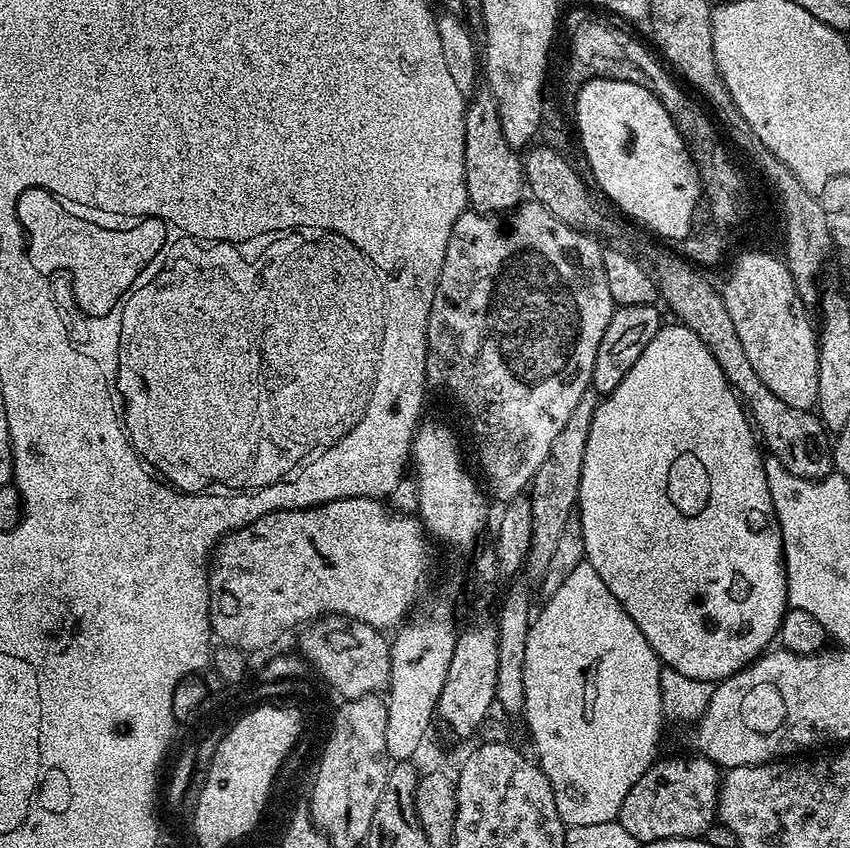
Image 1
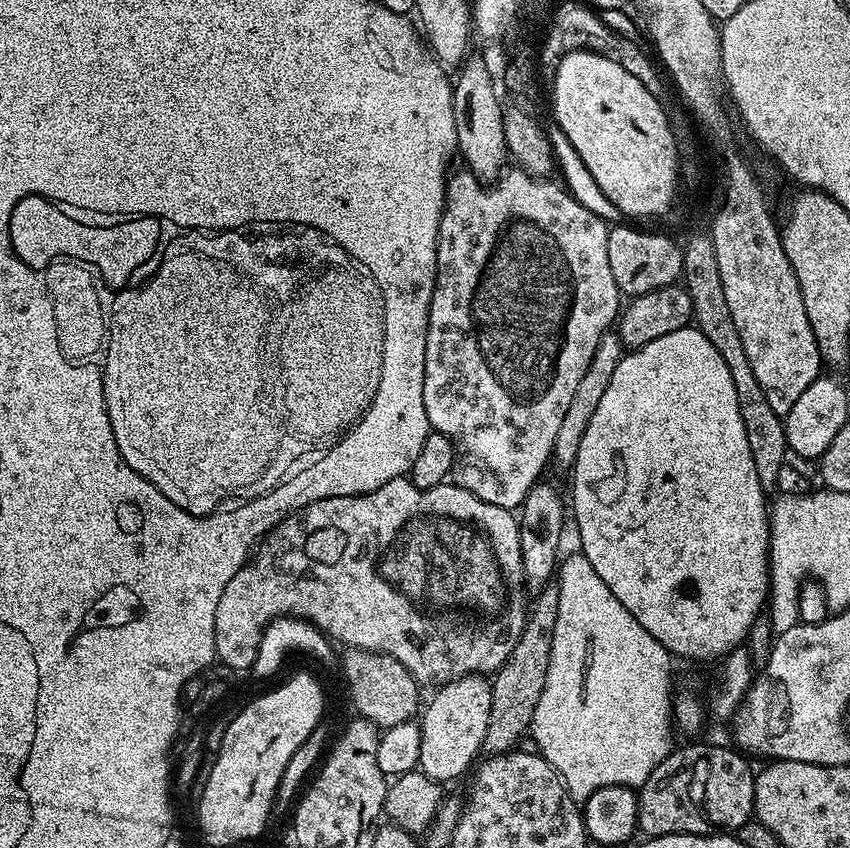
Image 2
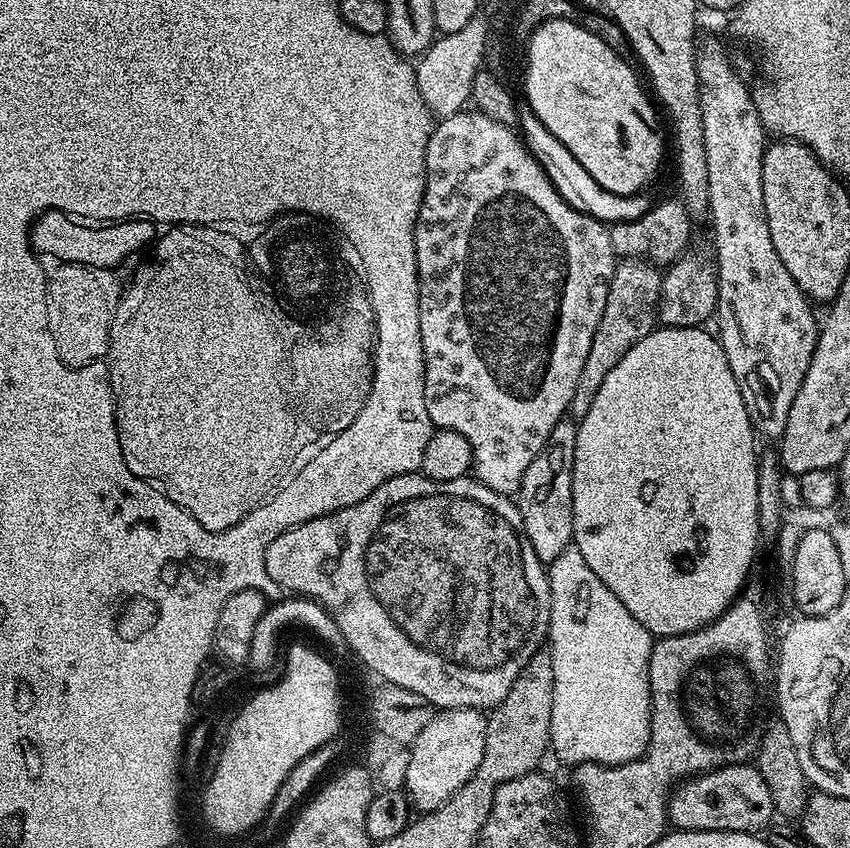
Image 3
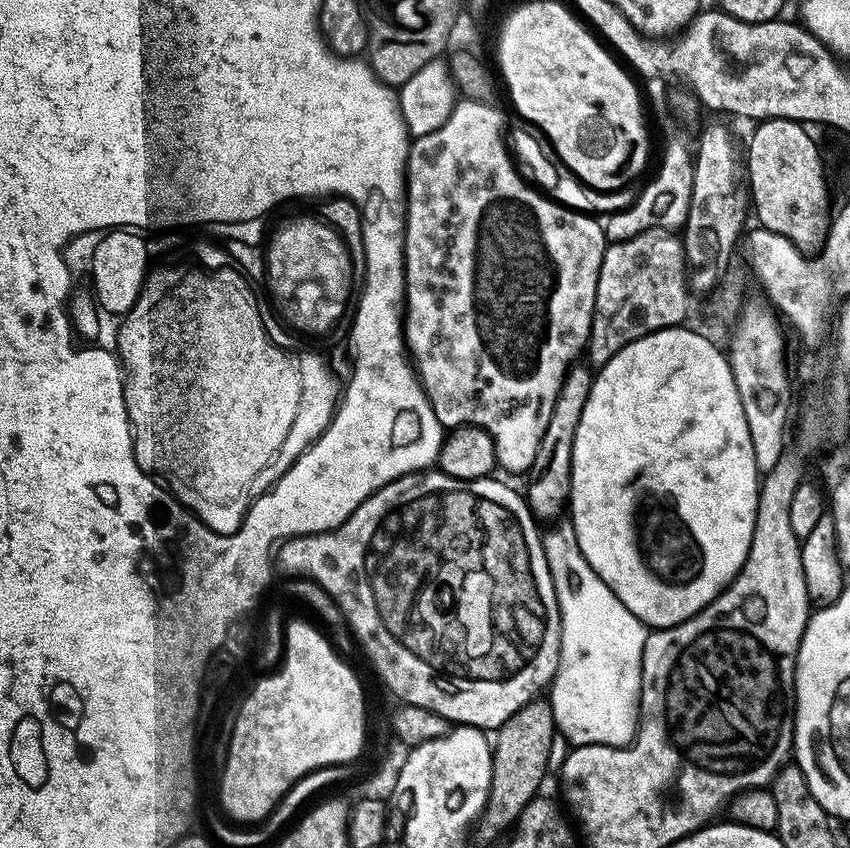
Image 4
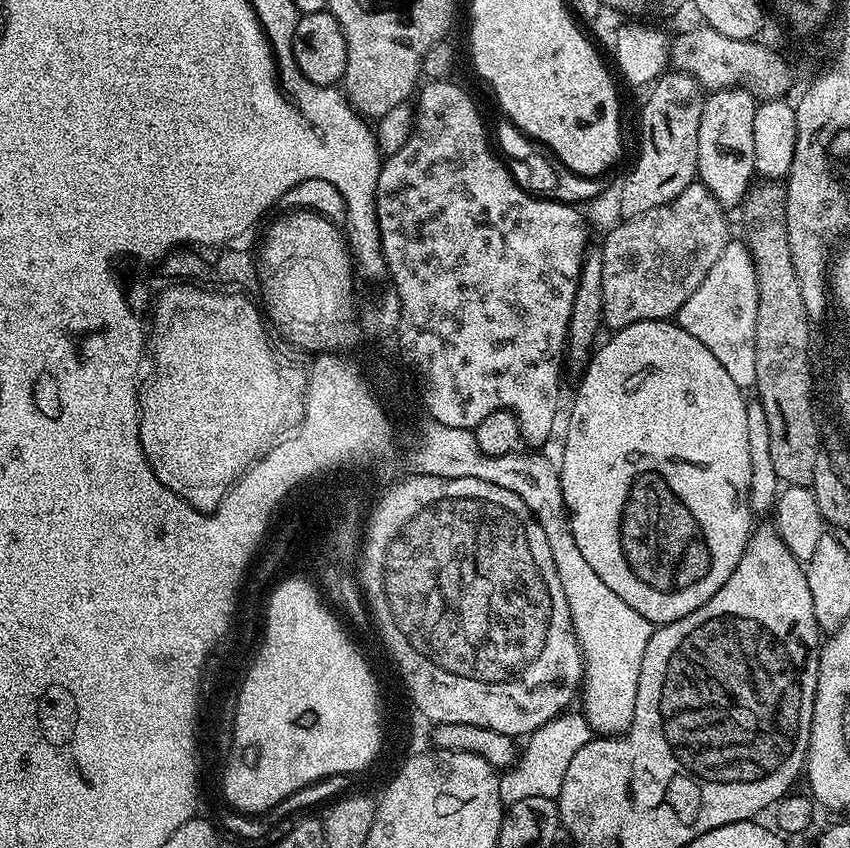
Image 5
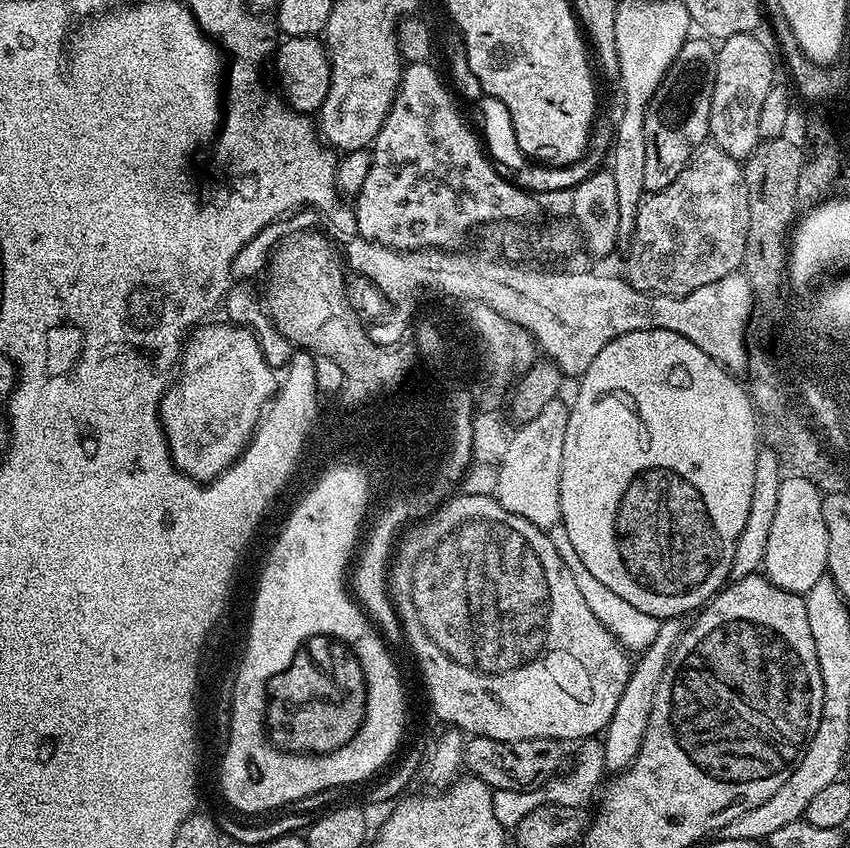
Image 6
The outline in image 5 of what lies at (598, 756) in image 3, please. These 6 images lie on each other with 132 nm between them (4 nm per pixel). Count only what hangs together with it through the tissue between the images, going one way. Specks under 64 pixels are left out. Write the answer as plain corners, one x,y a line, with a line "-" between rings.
522,450
515,453
514,459
520,463
520,485
515,489
518,498
522,498
522,502
532,512
532,516
538,522
538,526
542,526
542,534
546,534
546,542
550,542
550,555
554,558
554,570
558,570
558,578
562,582
562,590
566,594
566,602
570,606
570,614
572,615
572,629
576,631
576,640
580,643
580,650
584,653
584,679
582,681
582,700
584,696
584,707
582,713
589,722
589,726
598,734
623,734
627,732
628,727
632,724
634,718
634,702
638,694
638,674
642,670
642,654
646,654
646,642
650,642
654,626
646,618
642,618
642,614
638,614
638,610
633,610
630,606
626,606
626,602
622,602
622,598
618,598
618,594
614,594
614,590
610,590
610,586
606,586
606,582
602,582
602,578
598,578
598,574
594,574
592,569
586,562
586,558
582,558
582,550
578,550
578,542
574,542
574,530
568,521
568,507
564,501
562,494
562,482
560,481
560,469
555,463
552,464
544,456
539,456
539,451

